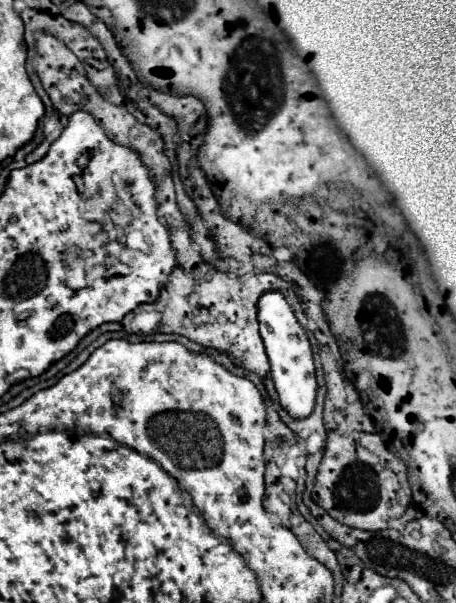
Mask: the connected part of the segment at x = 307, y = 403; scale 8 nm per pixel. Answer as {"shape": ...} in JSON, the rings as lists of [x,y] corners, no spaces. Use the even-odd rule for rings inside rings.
{"shape":[[[269,290],[259,296],[257,302],[257,320],[259,320],[259,332],[271,362],[271,378],[279,392],[281,406],[293,416],[293,418],[305,418],[309,412],[313,412],[315,406],[315,392],[317,392],[317,380],[315,380],[315,366],[313,366],[313,352],[309,338],[299,324],[299,320],[293,314],[291,304],[279,290]]]}

